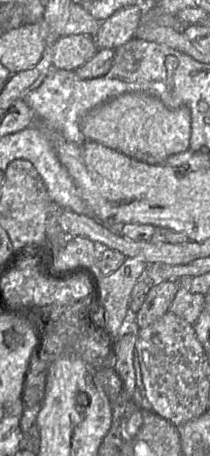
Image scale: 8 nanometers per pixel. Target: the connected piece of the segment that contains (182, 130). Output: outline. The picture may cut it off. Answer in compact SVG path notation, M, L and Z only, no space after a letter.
M131 92L87 112L80 121L80 129L86 140L103 144L149 165L162 165L171 155L189 149L191 112L185 106L169 109L150 94Z

